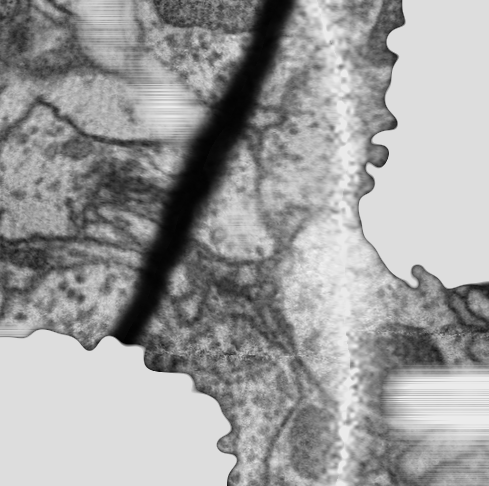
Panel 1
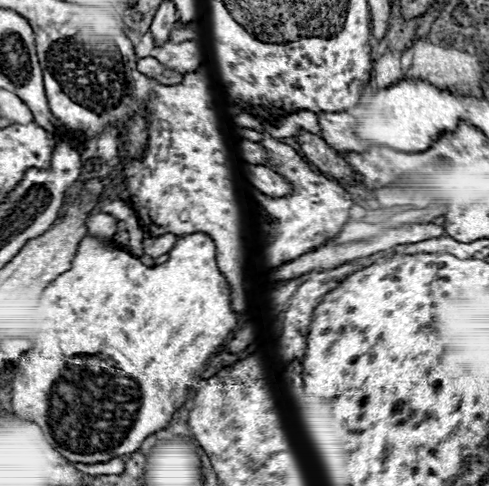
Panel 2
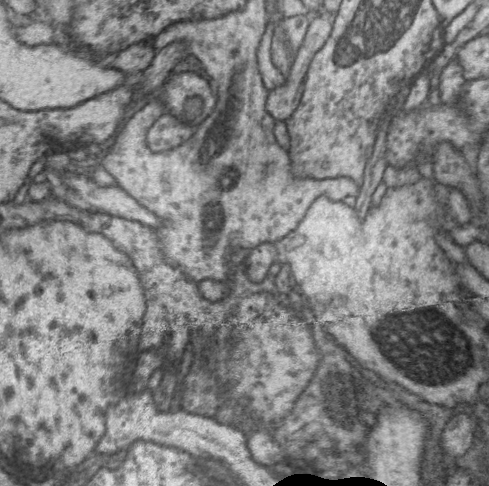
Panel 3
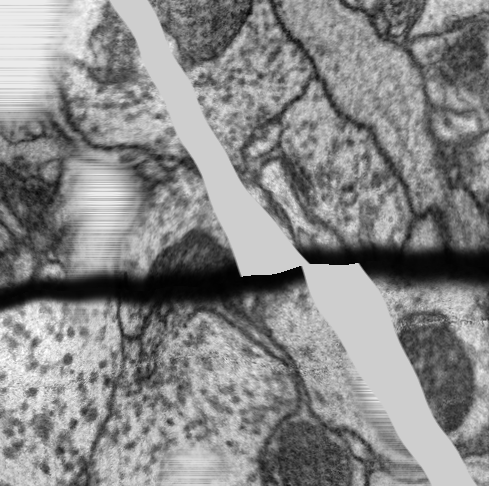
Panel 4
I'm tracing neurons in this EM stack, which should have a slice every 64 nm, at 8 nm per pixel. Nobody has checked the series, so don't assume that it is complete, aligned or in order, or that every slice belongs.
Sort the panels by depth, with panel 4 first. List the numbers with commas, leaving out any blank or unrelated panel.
4, 2, 1, 3

